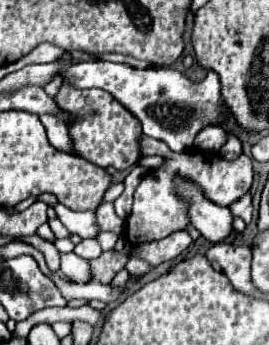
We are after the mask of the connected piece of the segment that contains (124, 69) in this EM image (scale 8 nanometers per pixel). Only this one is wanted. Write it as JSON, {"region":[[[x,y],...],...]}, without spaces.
{"region":[[[65,53],[49,63],[31,63],[37,69],[39,83],[29,81],[29,85],[45,87],[55,75],[59,75],[65,83],[75,85],[77,89],[97,87],[111,93],[117,101],[121,101],[143,125],[143,135],[161,139],[175,153],[185,153],[191,149],[195,135],[205,125],[217,125],[225,117],[221,107],[221,83],[219,75],[209,70],[203,81],[191,81],[183,73],[171,67],[151,67],[151,69],[135,69],[121,63],[109,61],[93,61],[93,63],[69,63],[71,55]]]}

